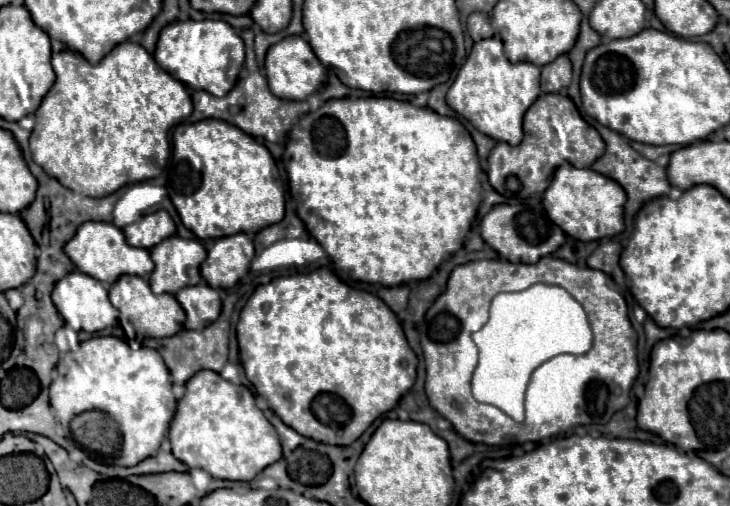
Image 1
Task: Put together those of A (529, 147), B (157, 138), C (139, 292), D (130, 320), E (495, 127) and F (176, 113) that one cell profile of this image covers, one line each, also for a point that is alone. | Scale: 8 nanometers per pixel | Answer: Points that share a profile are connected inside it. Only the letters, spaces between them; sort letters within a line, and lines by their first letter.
A
B F
C D
E

